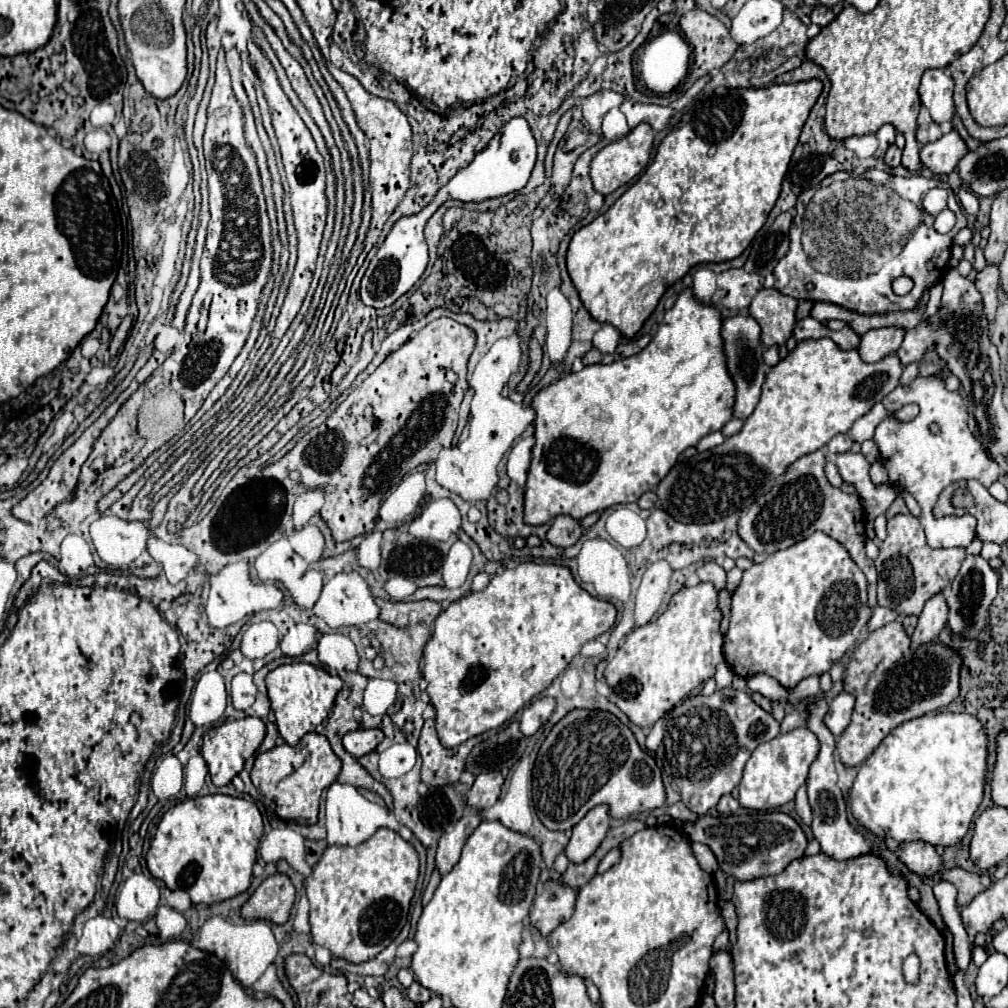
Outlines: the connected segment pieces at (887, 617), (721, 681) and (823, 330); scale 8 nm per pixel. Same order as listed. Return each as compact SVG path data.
M876 605L876 607L874 607L874 613L872 613L872 619L868 621L868 629L870 629L870 631L880 629L882 625L894 621L896 617L898 617L898 613L894 613L894 609L886 609L886 607Z
M720 663L718 669L716 669L716 675L714 679L717 689L723 689L731 685L734 673L726 663Z
M806 317L802 321L796 323L794 327L794 337L796 341L802 341L802 339L818 339L818 337L830 337L830 331L826 325L822 325L820 321L816 321L814 317Z

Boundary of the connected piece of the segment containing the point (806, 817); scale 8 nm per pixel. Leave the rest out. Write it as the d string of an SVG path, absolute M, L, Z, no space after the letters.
M806 784L798 789L795 797L794 802L797 814L801 817L801 821L803 821L805 825L810 826L812 821L812 810L808 803Z

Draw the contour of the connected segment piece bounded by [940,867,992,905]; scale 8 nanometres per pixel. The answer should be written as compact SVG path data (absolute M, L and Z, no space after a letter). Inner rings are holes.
M954 867L954 869L942 869L940 871L940 877L944 881L952 881L958 889L958 905L968 905L978 893L986 891L992 881L988 875L978 875L978 873L970 873L970 871L964 871L960 867Z

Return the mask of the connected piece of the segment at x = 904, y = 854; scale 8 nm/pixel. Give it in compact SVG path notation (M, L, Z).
M910 841L900 843L898 859L916 875L934 875L942 869L942 859L930 843Z

